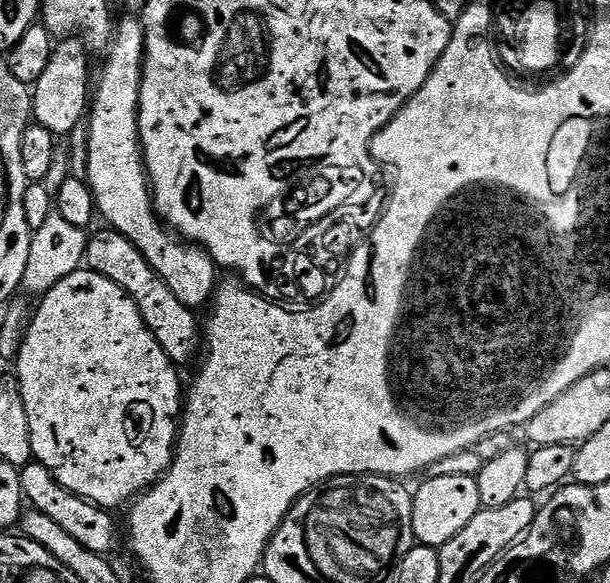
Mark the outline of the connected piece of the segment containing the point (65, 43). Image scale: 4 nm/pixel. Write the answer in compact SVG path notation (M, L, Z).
M79 37L65 38L55 43L50 64L46 64L46 72L37 80L32 90L32 116L35 125L46 128L54 135L68 134L76 125L85 121L90 110L90 78L88 82L88 54L90 50Z

